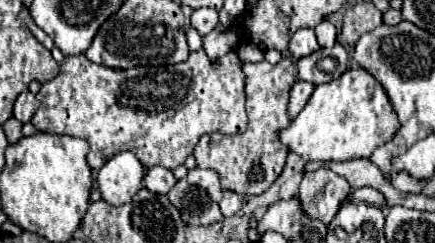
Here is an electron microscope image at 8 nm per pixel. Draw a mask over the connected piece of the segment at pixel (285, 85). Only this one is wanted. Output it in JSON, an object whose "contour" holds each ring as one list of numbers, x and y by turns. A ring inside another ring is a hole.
{"contour":[[284,57,278,65,270,65,268,61,244,63,244,73,246,73,248,129,234,137,222,133,200,137,194,149,194,157,198,167,214,169,220,175,220,183,224,189,236,191,238,195,260,195,268,191,268,187,276,181,286,163,288,149,278,141,278,131,290,125,286,105,290,87,296,81,298,71,292,59]]}

